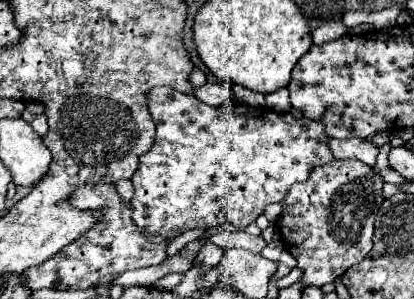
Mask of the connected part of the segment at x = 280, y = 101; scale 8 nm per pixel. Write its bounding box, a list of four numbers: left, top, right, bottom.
[265,89,291,113]

